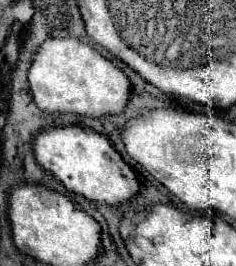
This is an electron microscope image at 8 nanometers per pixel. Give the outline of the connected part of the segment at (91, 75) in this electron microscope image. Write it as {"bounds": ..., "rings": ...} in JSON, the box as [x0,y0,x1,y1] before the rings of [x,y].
{"bounds":[29,37,131,119],"rings":[[[73,37],[49,39],[39,47],[29,69],[29,85],[33,101],[41,111],[75,113],[95,119],[121,115],[131,97],[131,81],[127,75],[93,47]]]}

